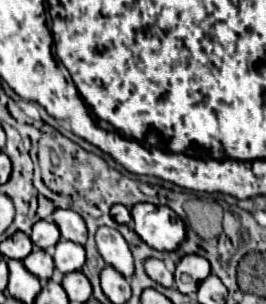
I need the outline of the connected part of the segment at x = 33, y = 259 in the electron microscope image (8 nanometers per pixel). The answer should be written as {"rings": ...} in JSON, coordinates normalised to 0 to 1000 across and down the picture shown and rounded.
{"rings":[[[128,816],[113,829],[113,842],[98,842],[90,855],[90,875],[105,895],[120,895],[135,914],[150,914],[158,928],[188,921],[195,908],[195,888],[203,888],[203,862],[195,862],[195,842],[173,829],[173,822],[143,822]]]}

